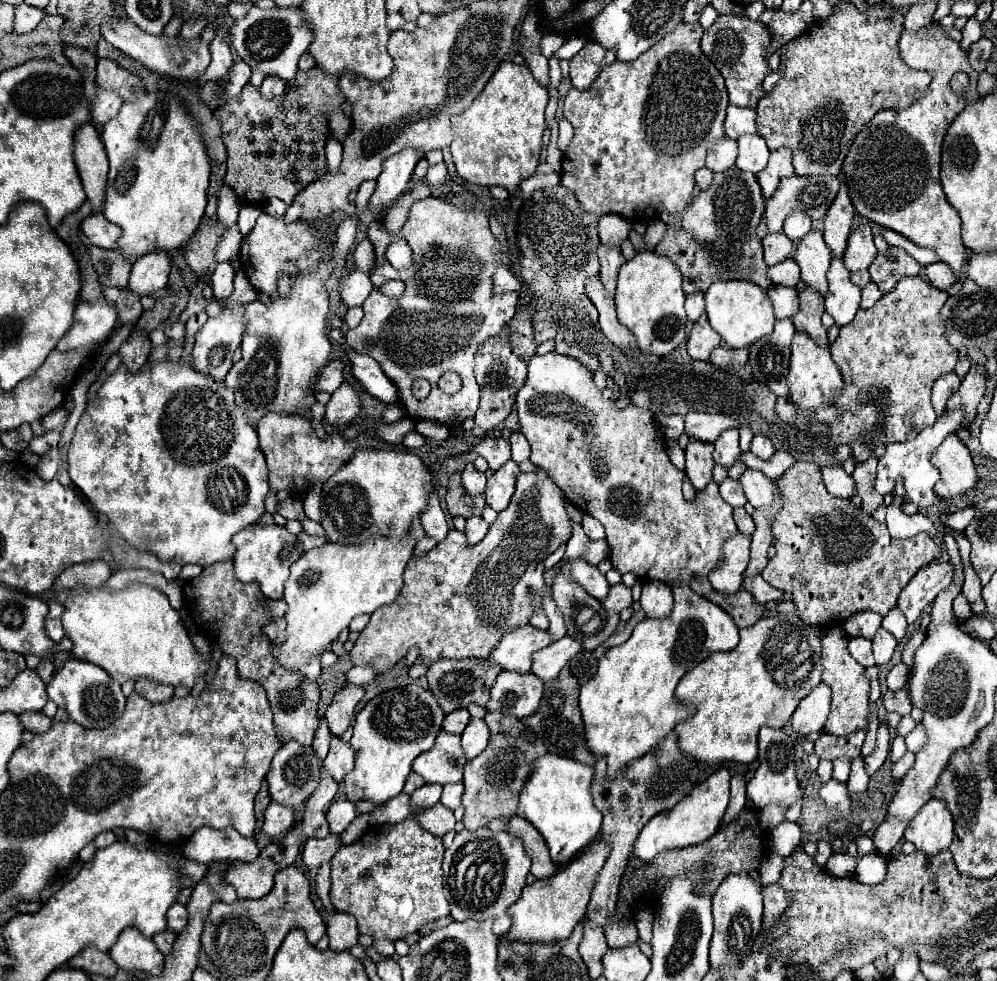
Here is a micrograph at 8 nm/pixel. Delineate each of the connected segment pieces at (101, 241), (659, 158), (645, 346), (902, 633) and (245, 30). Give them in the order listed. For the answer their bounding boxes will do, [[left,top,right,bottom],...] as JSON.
[[82,214,120,250],[562,22,728,222],[616,252,686,356],[882,607,908,641],[230,6,312,78]]

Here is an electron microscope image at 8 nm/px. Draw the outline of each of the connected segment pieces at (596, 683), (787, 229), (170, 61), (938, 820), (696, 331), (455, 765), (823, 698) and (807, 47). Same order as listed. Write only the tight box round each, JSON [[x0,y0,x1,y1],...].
[[580,586,738,778],[782,210,810,243],[100,20,210,80],[904,800,954,856],[686,314,722,362],[412,732,466,784],[792,684,830,736],[756,4,932,176]]

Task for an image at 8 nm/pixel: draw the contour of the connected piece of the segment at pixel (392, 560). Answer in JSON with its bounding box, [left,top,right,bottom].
[274,532,414,670]

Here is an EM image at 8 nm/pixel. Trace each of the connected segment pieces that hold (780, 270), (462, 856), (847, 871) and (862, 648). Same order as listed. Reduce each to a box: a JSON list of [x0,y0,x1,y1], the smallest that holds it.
[[768,260,800,288],[442,828,530,936],[826,854,858,876],[848,638,874,666]]

